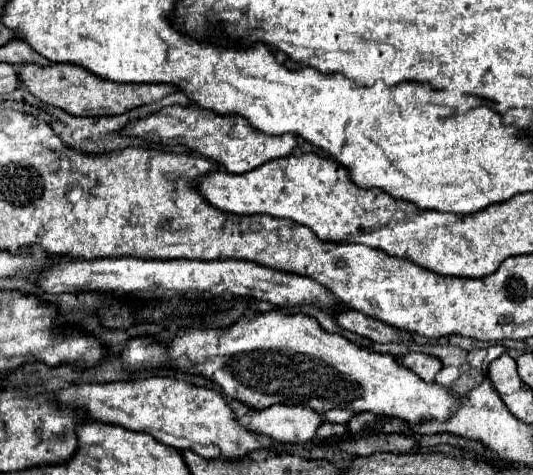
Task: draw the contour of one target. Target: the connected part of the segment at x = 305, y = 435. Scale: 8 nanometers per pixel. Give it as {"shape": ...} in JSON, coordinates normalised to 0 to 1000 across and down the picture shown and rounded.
{"shape":[[[514,853],[477,865],[465,903],[525,933],[578,933],[593,924],[604,891],[608,869],[578,861],[578,853]]]}

